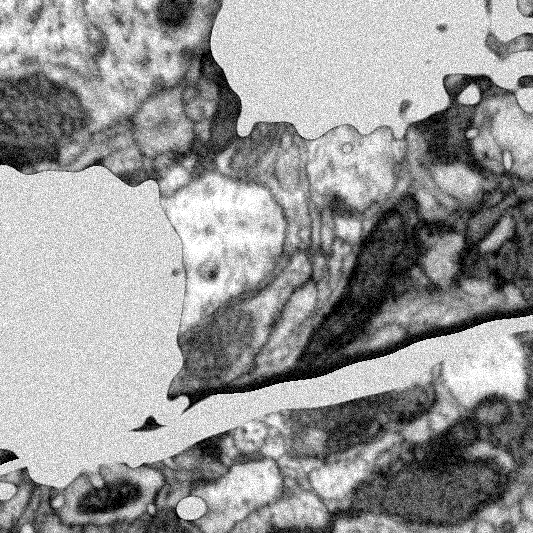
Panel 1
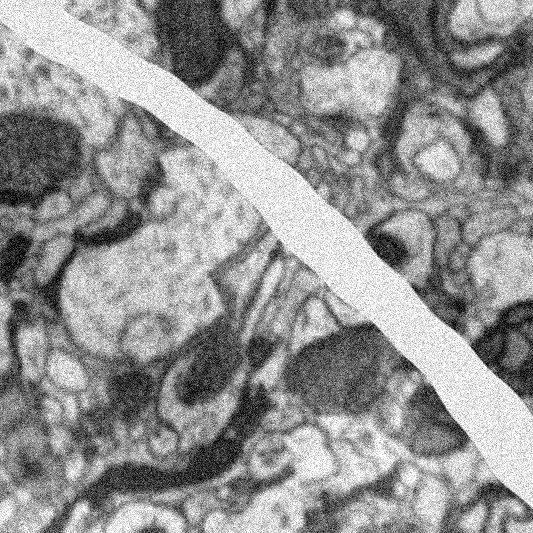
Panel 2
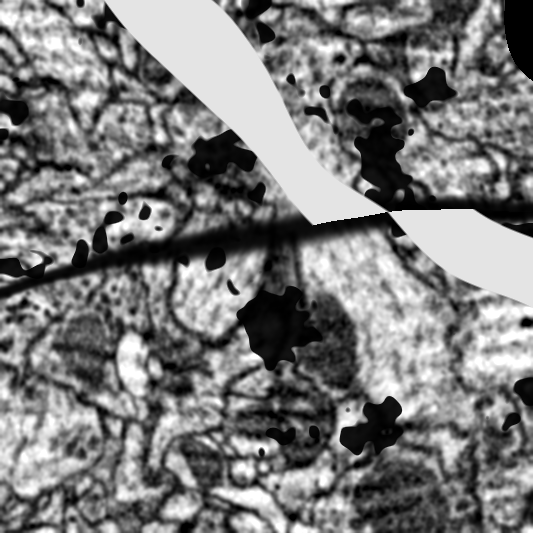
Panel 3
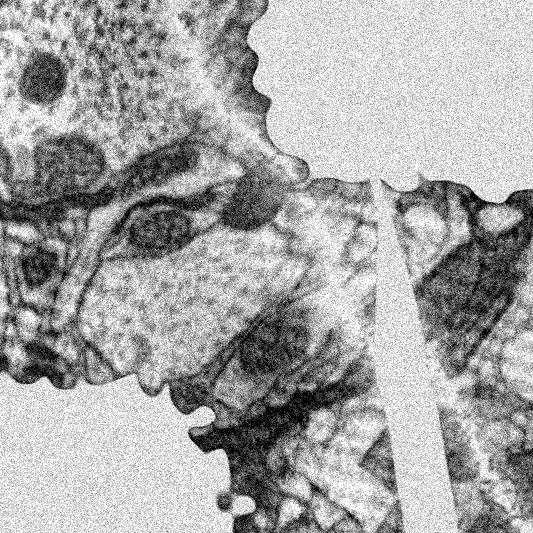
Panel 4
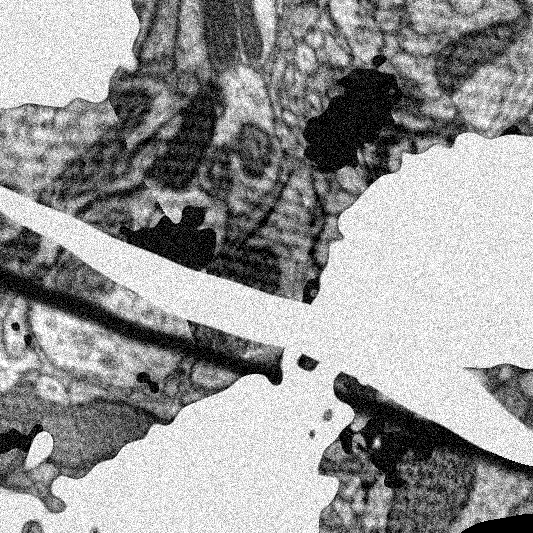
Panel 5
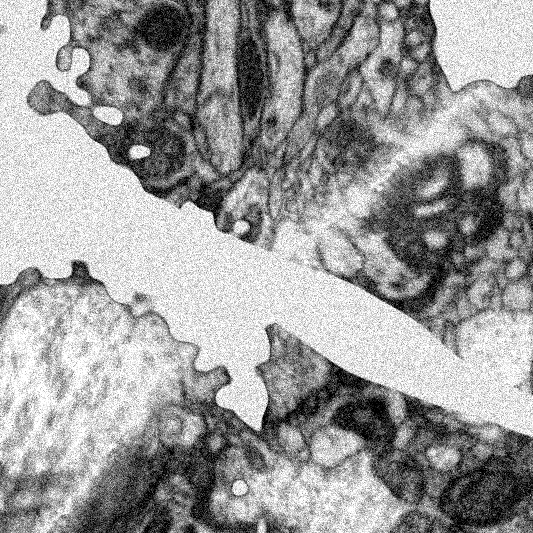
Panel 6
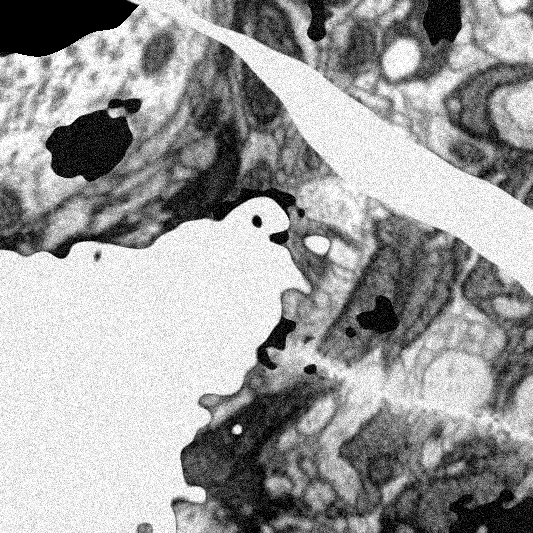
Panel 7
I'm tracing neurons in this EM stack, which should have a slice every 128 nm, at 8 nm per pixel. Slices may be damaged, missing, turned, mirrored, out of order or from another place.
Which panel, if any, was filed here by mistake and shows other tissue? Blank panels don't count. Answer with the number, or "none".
3

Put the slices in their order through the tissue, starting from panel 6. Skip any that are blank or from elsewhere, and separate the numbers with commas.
6, 5, 4, 7, 1, 2

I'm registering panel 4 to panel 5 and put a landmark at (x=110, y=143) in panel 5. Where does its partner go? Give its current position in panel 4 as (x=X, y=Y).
(x=170, y=149)

